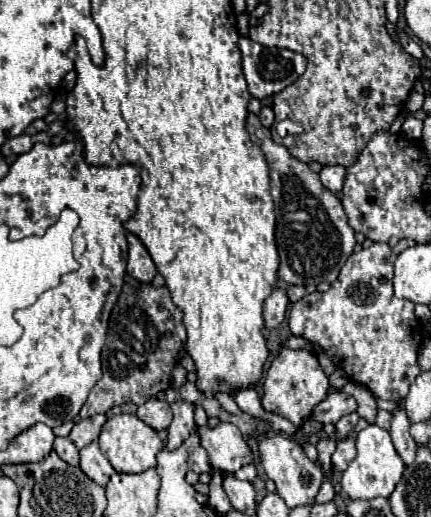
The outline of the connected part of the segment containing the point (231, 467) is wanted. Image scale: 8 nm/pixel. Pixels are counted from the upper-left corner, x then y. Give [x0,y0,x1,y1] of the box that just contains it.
[199,423,253,473]

